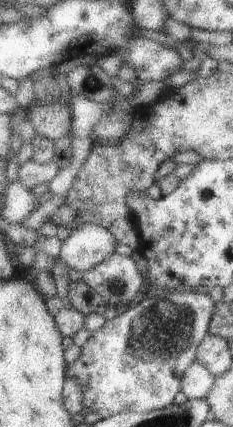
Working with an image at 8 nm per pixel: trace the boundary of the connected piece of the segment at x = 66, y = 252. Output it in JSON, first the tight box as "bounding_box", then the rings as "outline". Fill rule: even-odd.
{"bounding_box":[59,224,118,272],"outline":[[[83,224],[71,231],[68,237],[59,244],[59,257],[67,267],[81,272],[93,269],[101,261],[115,252],[118,243],[113,234],[97,224]]]}

